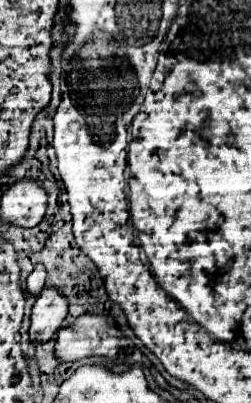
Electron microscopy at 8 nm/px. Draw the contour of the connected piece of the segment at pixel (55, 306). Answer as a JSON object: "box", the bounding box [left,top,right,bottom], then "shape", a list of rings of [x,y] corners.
{"box":[29,287,67,345],"shape":[[[45,287],[31,311],[31,327],[29,327],[31,339],[37,341],[37,345],[47,343],[59,331],[65,317],[67,317],[65,297],[55,289]]]}

